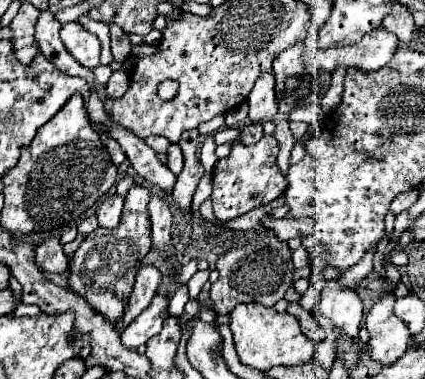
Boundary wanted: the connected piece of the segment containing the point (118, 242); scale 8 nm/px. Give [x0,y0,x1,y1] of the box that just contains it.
[69,183,151,325]

